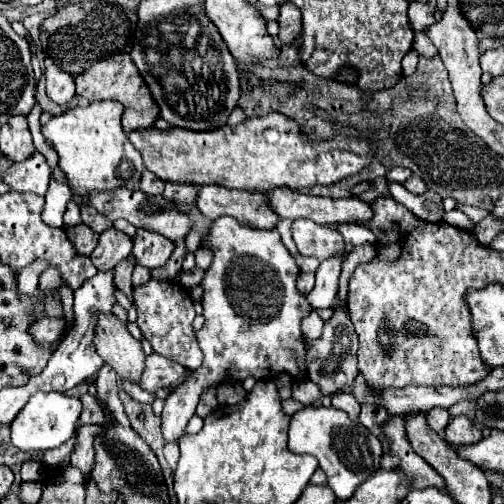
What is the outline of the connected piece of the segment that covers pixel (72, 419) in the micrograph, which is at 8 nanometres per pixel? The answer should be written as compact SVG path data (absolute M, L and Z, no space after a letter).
M37 392L29 398L29 402L23 406L23 410L17 414L17 418L11 422L11 442L25 452L45 452L51 448L61 446L65 440L69 440L77 426L81 416L81 400L75 396L67 396L61 392Z

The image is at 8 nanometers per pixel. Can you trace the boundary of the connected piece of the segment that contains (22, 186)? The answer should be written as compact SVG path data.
M35 152L31 158L11 164L3 180L19 192L35 192L39 196L45 196L47 186L49 186L51 170L43 158L43 154Z

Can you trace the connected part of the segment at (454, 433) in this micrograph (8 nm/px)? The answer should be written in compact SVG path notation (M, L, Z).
M455 416L445 428L445 438L449 444L461 446L461 444L475 444L483 436L481 430L475 428L475 424L467 416Z

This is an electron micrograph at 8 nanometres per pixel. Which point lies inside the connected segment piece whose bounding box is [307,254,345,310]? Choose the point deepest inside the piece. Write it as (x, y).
(323, 295)

